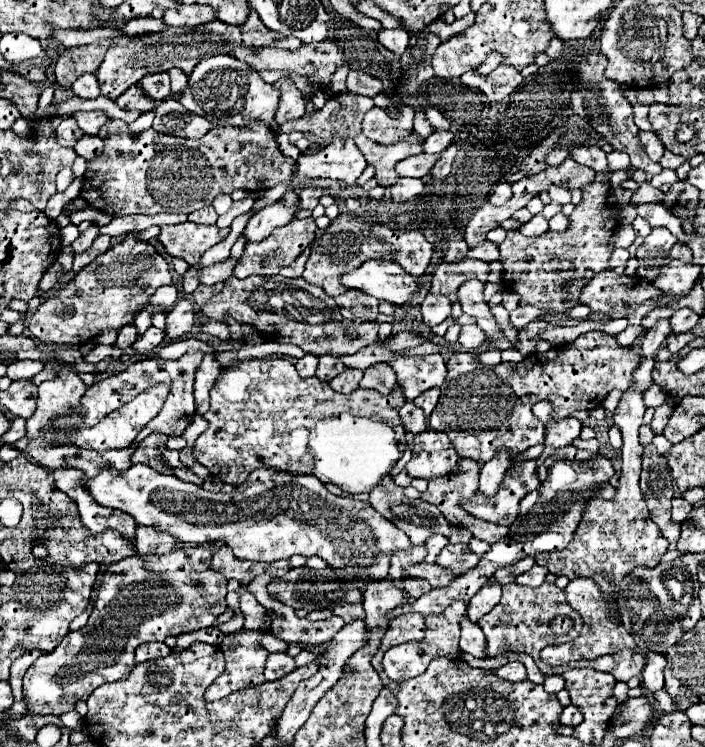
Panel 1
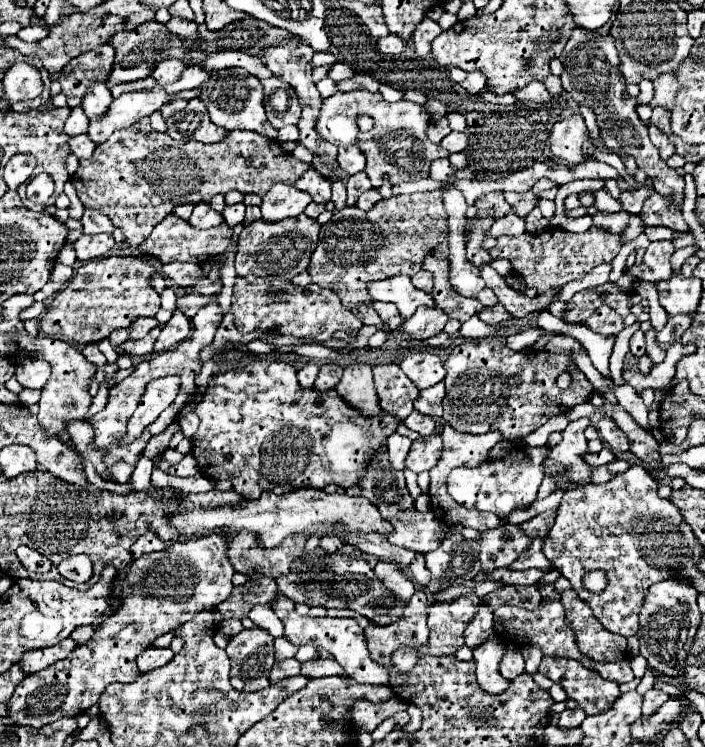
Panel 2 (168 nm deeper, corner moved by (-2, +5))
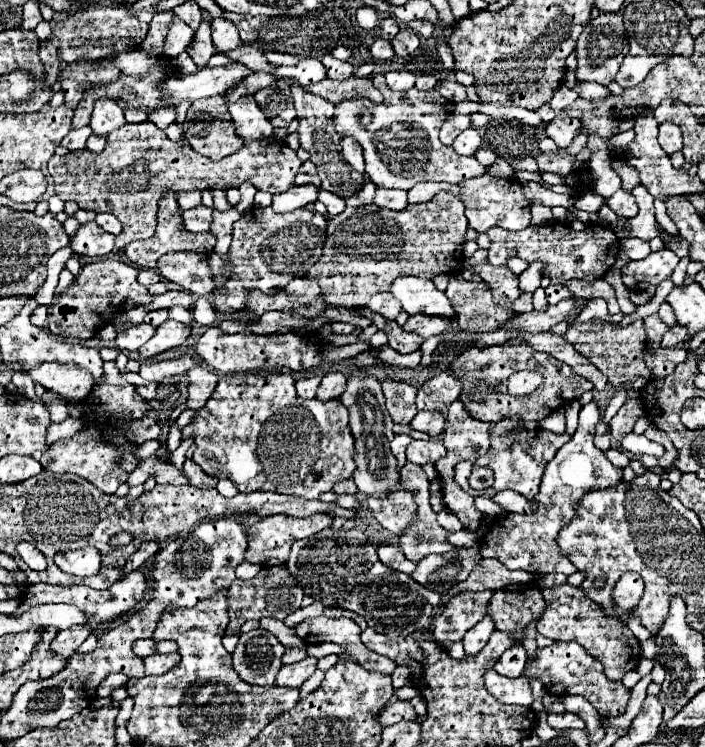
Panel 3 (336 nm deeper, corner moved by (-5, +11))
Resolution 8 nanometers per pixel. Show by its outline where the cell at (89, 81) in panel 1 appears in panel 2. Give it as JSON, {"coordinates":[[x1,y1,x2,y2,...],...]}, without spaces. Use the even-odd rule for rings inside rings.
{"coordinates":[[95,81,95,83,89,85,89,91,85,93,81,107,83,107,83,111,85,111,85,115,89,119,97,119,107,111,111,99,113,97,111,97,109,87,105,83,101,83,101,81]]}

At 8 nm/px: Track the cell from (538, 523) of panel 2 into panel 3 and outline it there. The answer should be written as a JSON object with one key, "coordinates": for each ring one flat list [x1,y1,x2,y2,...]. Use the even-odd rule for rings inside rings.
{"coordinates":[[592,401,580,409,578,429,572,435,572,441,568,441,548,463,540,491,534,497,536,511,532,515,518,515,508,513,506,517,494,519,482,541,480,541,480,555,482,557,494,557,502,561,508,569,522,569,532,575,546,575,546,573,564,573,572,575,578,569,568,561,564,553,560,553,560,547,556,545,558,531,576,517,576,505,580,503,580,497,590,491,602,491,608,487,614,487,622,481,622,469,614,467,606,455,594,447,592,439,596,435,596,423,600,421,600,409]]}

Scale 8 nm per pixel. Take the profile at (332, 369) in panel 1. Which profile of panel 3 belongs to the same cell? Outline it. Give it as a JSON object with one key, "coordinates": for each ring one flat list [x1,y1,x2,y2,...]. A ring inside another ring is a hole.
{"coordinates":[[326,373,316,397,322,401,330,401,330,399,340,399,340,395,344,393,344,385,346,385,346,377,342,373]]}

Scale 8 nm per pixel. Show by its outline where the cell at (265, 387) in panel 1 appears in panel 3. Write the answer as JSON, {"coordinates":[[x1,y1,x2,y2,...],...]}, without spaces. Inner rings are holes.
{"coordinates":[[288,373,222,375,212,397,202,409,198,409,196,421,182,429,182,441,184,439,194,439,196,451,192,459,206,475,230,479,240,493,272,491,298,495,304,499,318,499,318,495,330,491,334,483,352,477,356,469,352,459,354,437,348,427,346,407,338,399,318,401,296,397,294,379]]}

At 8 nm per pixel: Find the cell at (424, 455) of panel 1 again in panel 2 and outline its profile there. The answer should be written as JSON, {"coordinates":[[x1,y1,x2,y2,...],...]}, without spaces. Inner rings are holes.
{"coordinates":[[433,433,429,437,417,437,405,459,407,469,411,469,413,473,431,471,441,457,441,447,443,447,443,443,441,443,439,433]]}

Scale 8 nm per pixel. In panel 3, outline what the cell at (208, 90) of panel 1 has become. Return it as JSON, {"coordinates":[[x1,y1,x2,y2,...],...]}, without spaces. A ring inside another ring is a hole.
{"coordinates":[[242,97,238,103,226,103,236,135,242,139,264,139,272,135,272,125,256,105,254,97]]}

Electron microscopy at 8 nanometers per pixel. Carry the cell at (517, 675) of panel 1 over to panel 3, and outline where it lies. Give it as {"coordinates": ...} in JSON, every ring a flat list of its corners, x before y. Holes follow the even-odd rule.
{"coordinates":[[518,643,518,645,512,645,510,649,506,649,502,653,502,657,498,659,498,663,494,665,494,671,498,675,504,675,504,677,520,677,522,671,524,671,524,665,526,665,526,651,524,647]]}

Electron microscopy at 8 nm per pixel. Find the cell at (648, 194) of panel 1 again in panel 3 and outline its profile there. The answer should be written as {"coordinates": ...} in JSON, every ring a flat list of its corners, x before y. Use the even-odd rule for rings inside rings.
{"coordinates":[[616,191,610,199,606,199,606,205,618,215,618,217,634,217,638,213,638,205,634,201,634,197,628,191]]}

